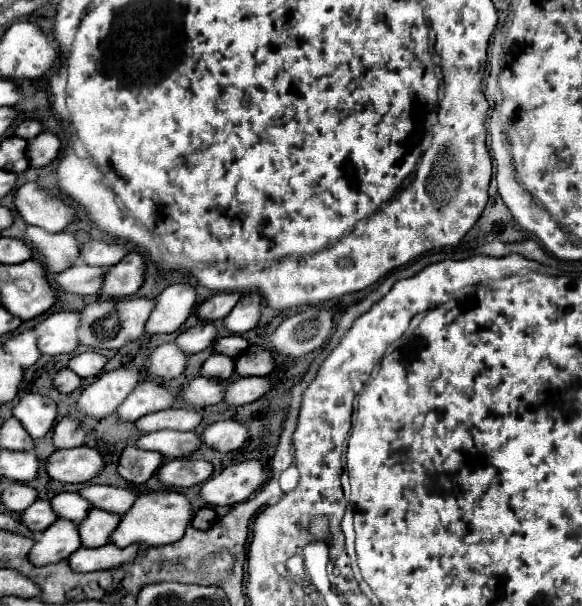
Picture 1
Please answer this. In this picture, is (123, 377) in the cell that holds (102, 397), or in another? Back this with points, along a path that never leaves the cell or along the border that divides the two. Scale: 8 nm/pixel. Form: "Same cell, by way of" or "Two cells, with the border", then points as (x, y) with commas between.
Same cell, by way of (103, 383)

